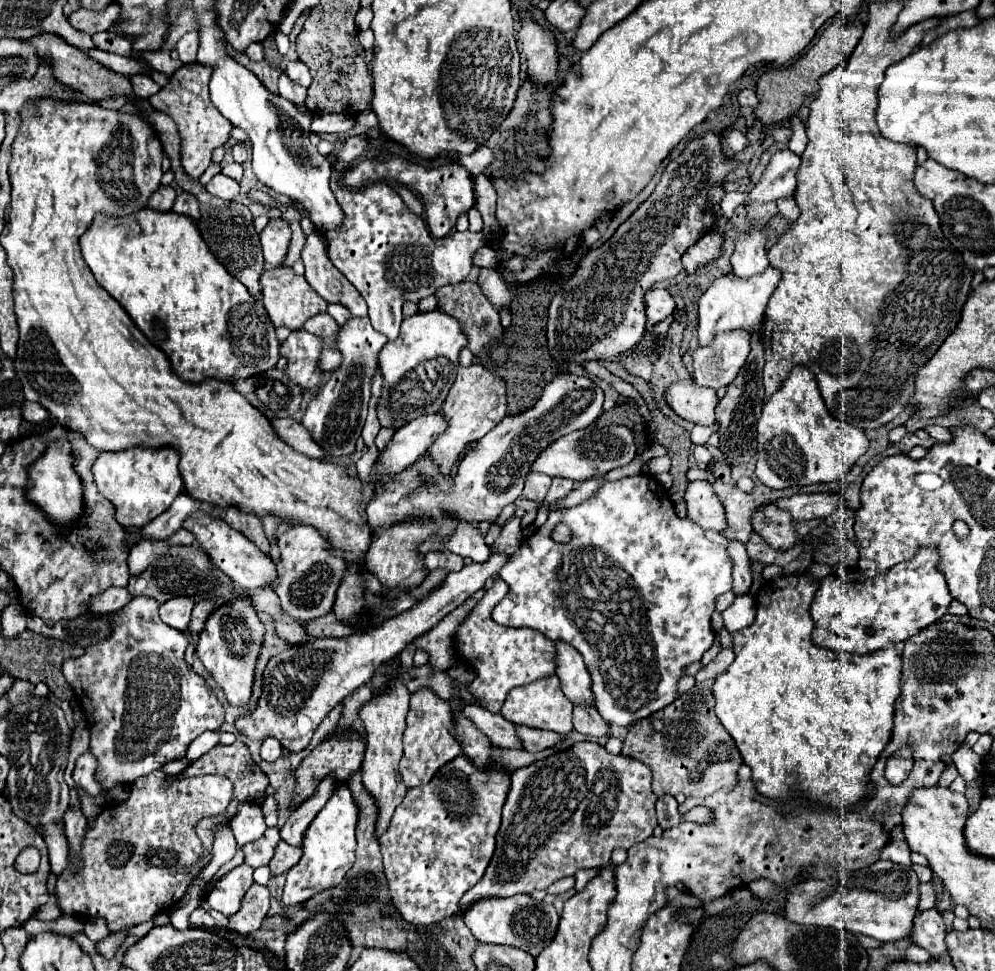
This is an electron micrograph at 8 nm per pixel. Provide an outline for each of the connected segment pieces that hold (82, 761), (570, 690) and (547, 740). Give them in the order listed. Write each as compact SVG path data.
M85 752L77 758L75 762L75 772L73 772L73 780L79 788L83 788L89 794L105 794L105 790L99 788L99 784L95 782L95 758L91 756L91 752Z
M555 642L557 646L557 676L561 680L563 694L575 706L595 706L595 696L591 694L591 676L583 664L583 658L565 642Z
M517 726L517 732L519 732L519 738L521 738L525 750L529 750L529 752L541 752L545 748L553 748L563 740L561 734L555 734L549 730L535 730L535 728L527 728L527 726Z

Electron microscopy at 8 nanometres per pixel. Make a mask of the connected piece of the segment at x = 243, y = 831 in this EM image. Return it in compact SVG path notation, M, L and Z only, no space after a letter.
M243 802L243 806L237 808L235 818L231 818L231 830L233 830L235 840L237 840L237 852L235 852L235 856L231 858L231 862L223 864L223 866L219 868L219 872L211 878L207 890L217 882L217 878L221 878L221 876L227 874L229 870L233 870L233 866L243 864L243 852L241 852L241 848L243 848L245 844L249 844L249 842L259 840L259 838L263 836L265 828L267 828L267 826L265 826L263 812L261 812L259 806L253 806L253 804L245 804L245 802Z

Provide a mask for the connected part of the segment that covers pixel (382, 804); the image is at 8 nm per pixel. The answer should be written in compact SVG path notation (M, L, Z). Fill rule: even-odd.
M395 682L389 686L387 692L375 694L359 712L361 720L365 722L367 728L367 750L365 750L365 760L361 766L363 772L363 786L365 790L375 798L377 804L377 822L375 822L375 838L379 838L391 822L391 816L395 808L403 802L407 786L401 780L399 774L399 760L403 754L403 732L405 732L405 716L409 710L409 698L411 694L405 690L403 682Z

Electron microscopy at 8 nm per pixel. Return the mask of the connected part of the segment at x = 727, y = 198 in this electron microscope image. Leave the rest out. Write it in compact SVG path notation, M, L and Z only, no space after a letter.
M736 191L725 194L720 203L725 218L729 219L733 215L734 210L744 203L746 203L745 193Z

